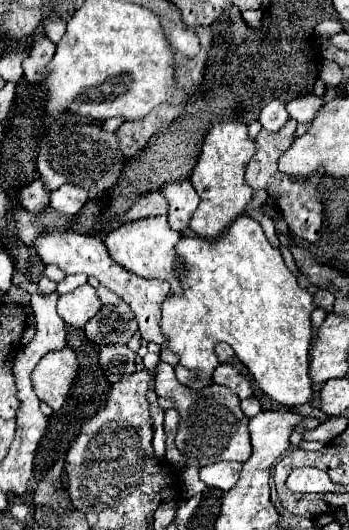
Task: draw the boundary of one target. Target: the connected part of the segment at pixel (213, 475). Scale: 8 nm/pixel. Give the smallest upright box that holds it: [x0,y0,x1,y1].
[199,462,243,490]

